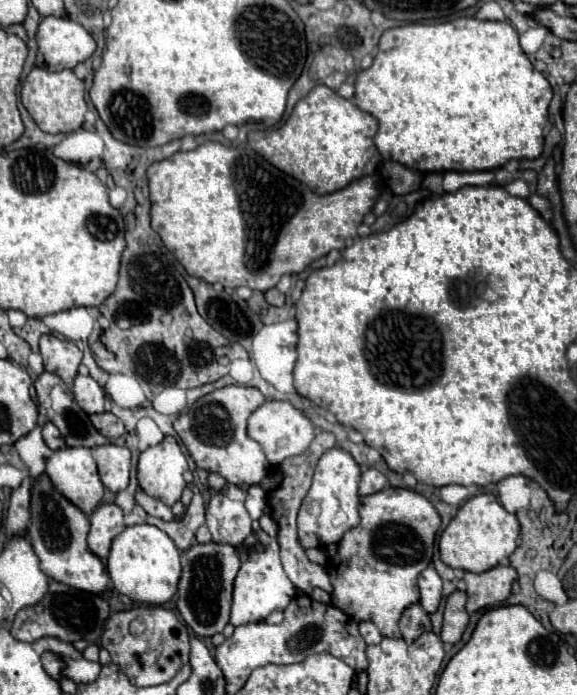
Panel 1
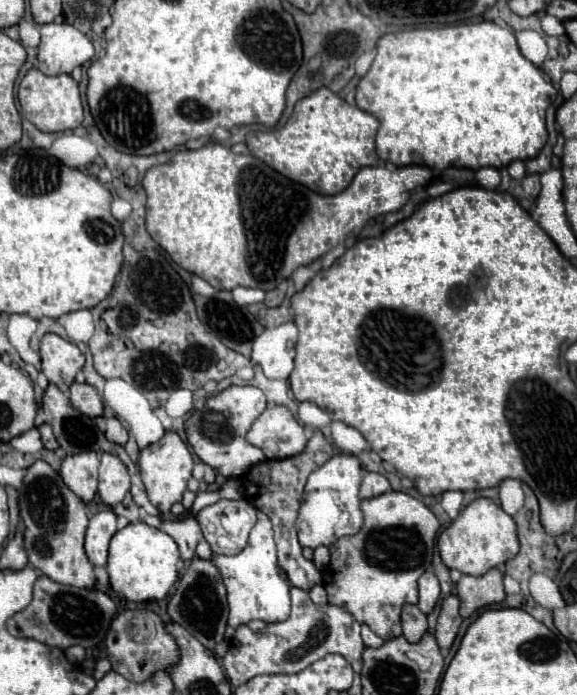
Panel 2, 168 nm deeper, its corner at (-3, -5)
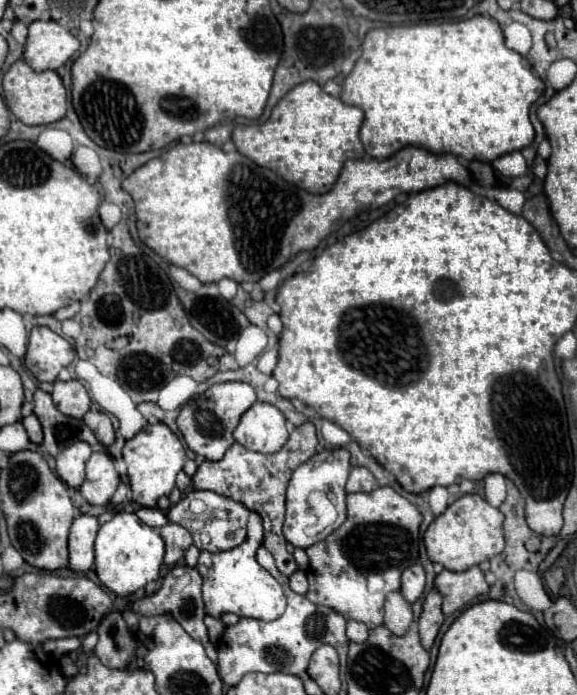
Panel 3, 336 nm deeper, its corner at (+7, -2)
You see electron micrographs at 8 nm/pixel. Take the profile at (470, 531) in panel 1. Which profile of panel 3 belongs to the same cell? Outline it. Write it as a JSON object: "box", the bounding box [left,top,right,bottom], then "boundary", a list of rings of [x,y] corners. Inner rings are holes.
{"box":[424,494,504,572],"boundary":[[[464,494],[456,498],[446,508],[444,514],[436,516],[428,526],[428,530],[424,532],[424,546],[428,558],[432,562],[442,564],[446,570],[454,570],[454,572],[464,572],[470,566],[490,560],[492,556],[504,550],[502,522],[504,522],[504,514],[498,508],[490,506],[482,496]]]}

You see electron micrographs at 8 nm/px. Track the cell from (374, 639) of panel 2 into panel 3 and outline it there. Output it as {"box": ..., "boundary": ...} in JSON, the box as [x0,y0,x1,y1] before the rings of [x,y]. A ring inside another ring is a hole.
{"box":[346,620,368,642],"boundary":[[[348,620],[348,626],[346,626],[346,634],[352,642],[364,642],[368,638],[368,628],[366,624],[362,622],[356,622],[356,620]]]}

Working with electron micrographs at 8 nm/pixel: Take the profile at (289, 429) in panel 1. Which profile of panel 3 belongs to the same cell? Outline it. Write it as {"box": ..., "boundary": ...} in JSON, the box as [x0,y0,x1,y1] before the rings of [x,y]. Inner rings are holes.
{"box":[234,402,298,454],"boundary":[[[256,402],[242,414],[240,424],[234,430],[234,440],[248,450],[272,454],[284,446],[288,440],[288,430],[298,427],[290,423],[291,426],[286,428],[286,418],[276,406]]]}

